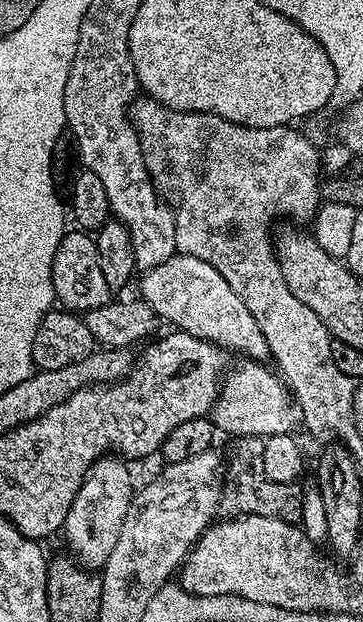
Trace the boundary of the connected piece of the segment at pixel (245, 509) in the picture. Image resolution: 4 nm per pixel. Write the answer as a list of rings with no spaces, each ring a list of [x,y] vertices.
[[[240,436],[235,439],[232,451],[226,454],[226,469],[223,471],[219,513],[224,518],[237,518],[243,514],[270,516],[296,524],[302,516],[304,486],[299,481],[275,482],[266,476],[262,468],[264,438]]]

